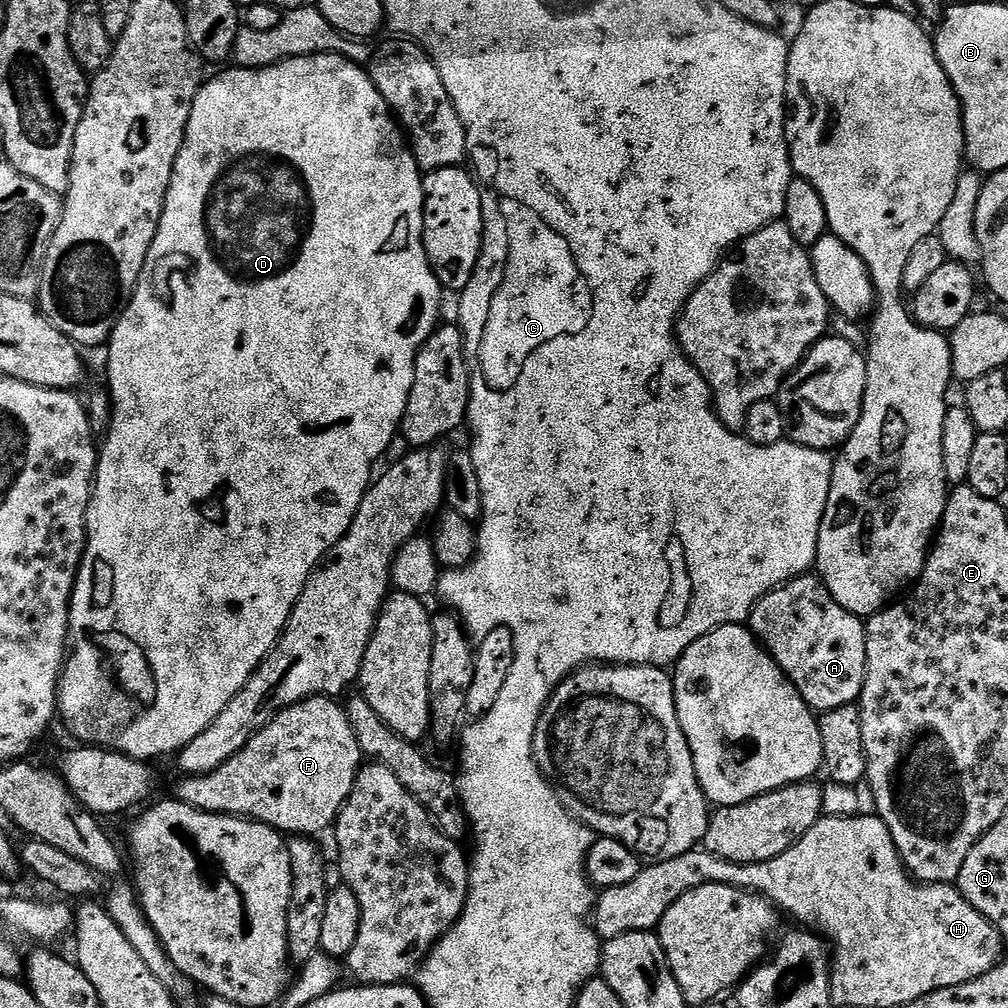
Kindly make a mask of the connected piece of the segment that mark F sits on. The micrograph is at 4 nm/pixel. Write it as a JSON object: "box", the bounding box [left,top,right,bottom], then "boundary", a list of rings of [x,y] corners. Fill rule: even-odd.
{"box":[174,696,362,837],"boundary":[[[311,696],[309,700],[282,709],[262,731],[246,742],[242,750],[238,750],[238,754],[234,754],[234,758],[218,766],[218,770],[204,776],[184,776],[174,792],[175,799],[203,812],[257,820],[259,824],[268,824],[289,837],[319,837],[319,832],[327,828],[329,831],[335,825],[362,767],[360,747],[354,738],[354,730],[350,730],[348,713],[336,704],[339,703],[327,696]]]}

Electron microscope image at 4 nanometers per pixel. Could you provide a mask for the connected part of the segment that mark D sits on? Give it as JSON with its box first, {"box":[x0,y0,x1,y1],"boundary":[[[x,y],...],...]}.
{"box":[58,52,442,762],"boundary":[[[316,52],[316,53],[315,53],[315,54],[313,54],[313,55],[312,55],[312,56],[295,56],[295,57],[294,57],[294,58],[290,58],[290,59],[289,59],[289,60],[284,60],[284,61],[282,61],[282,63],[280,63],[280,64],[272,64],[272,65],[270,65],[270,66],[269,66],[269,67],[268,67],[268,68],[242,68],[242,67],[239,67],[239,66],[232,66],[232,69],[230,69],[230,70],[229,70],[229,72],[224,72],[224,73],[222,73],[222,74],[221,74],[221,76],[216,76],[216,77],[214,77],[214,78],[213,78],[213,80],[212,80],[212,81],[210,81],[210,82],[209,82],[209,84],[208,84],[208,81],[207,81],[207,82],[204,82],[204,83],[201,83],[201,85],[200,85],[200,92],[199,92],[199,93],[198,93],[198,94],[197,94],[197,95],[196,95],[196,97],[195,97],[195,98],[194,98],[194,102],[193,102],[193,103],[192,103],[192,109],[191,109],[191,110],[190,110],[190,122],[189,122],[189,123],[188,123],[188,125],[187,125],[187,126],[186,126],[186,130],[185,130],[185,131],[184,131],[184,141],[183,141],[183,142],[182,142],[182,150],[181,150],[181,151],[180,151],[180,153],[179,153],[179,154],[178,154],[178,158],[177,158],[177,159],[176,159],[176,161],[175,161],[175,162],[174,162],[174,174],[173,174],[173,175],[172,175],[172,177],[171,177],[171,178],[170,178],[170,190],[169,190],[169,191],[168,191],[168,193],[167,193],[167,194],[166,194],[166,202],[165,202],[165,203],[164,203],[164,209],[163,209],[163,210],[162,210],[162,222],[161,222],[161,223],[160,223],[160,225],[159,225],[159,226],[158,226],[158,234],[157,234],[157,235],[156,235],[156,237],[155,237],[155,238],[154,238],[154,242],[153,242],[153,243],[152,243],[152,245],[151,245],[151,246],[150,246],[150,254],[149,254],[149,255],[148,255],[148,257],[147,257],[147,258],[146,258],[146,262],[145,262],[145,263],[144,263],[144,265],[143,265],[143,266],[142,266],[142,274],[141,274],[141,275],[140,275],[140,277],[139,277],[139,278],[138,278],[138,282],[137,282],[137,283],[136,283],[136,289],[135,289],[135,290],[134,290],[134,294],[133,294],[133,295],[132,295],[132,296],[131,296],[131,297],[130,297],[130,299],[128,299],[128,304],[127,304],[127,305],[126,305],[126,307],[124,307],[124,312],[123,312],[123,313],[122,313],[122,315],[121,315],[121,316],[120,316],[120,320],[119,320],[119,322],[118,322],[118,323],[116,323],[116,325],[115,325],[115,326],[114,326],[114,330],[113,330],[113,331],[112,331],[112,337],[110,337],[110,338],[109,338],[109,340],[108,340],[108,342],[107,342],[107,345],[106,345],[106,351],[108,351],[108,392],[109,392],[109,393],[108,393],[108,392],[107,392],[107,395],[108,395],[108,396],[109,396],[109,397],[110,397],[110,407],[111,407],[111,409],[112,409],[112,421],[111,421],[111,422],[110,422],[110,426],[109,426],[109,427],[108,427],[108,433],[107,433],[107,434],[105,434],[105,435],[104,435],[104,436],[103,436],[103,437],[102,437],[102,443],[101,443],[101,444],[100,444],[100,445],[99,445],[99,448],[98,448],[98,455],[97,455],[97,457],[96,457],[96,479],[95,479],[95,480],[93,480],[93,481],[92,481],[92,497],[91,497],[91,498],[90,498],[90,502],[89,502],[89,503],[88,503],[88,513],[87,513],[87,514],[86,514],[86,528],[87,528],[87,529],[88,529],[88,539],[87,539],[87,541],[86,541],[86,543],[85,543],[85,546],[84,546],[84,557],[83,557],[83,558],[82,558],[82,559],[80,559],[80,573],[78,573],[78,575],[76,575],[76,585],[75,585],[75,586],[74,586],[74,590],[73,590],[73,591],[72,591],[72,605],[71,605],[71,606],[70,606],[70,618],[69,618],[69,619],[68,619],[68,647],[69,647],[69,649],[68,649],[68,651],[67,651],[67,653],[66,653],[66,659],[65,659],[65,662],[64,662],[64,670],[63,670],[63,672],[61,672],[61,674],[60,674],[60,687],[59,687],[59,689],[58,689],[58,716],[59,716],[59,719],[60,719],[60,720],[61,720],[61,721],[62,721],[62,720],[63,720],[63,719],[64,719],[64,724],[65,724],[65,726],[66,726],[66,727],[68,727],[68,728],[69,728],[69,730],[70,730],[70,731],[72,731],[72,732],[73,732],[73,734],[74,734],[74,735],[76,735],[76,736],[77,736],[77,738],[78,738],[78,739],[80,739],[80,740],[77,740],[77,741],[80,741],[80,742],[83,742],[83,743],[84,743],[84,744],[85,744],[85,745],[88,745],[88,746],[99,746],[99,747],[102,747],[102,748],[106,748],[106,749],[109,749],[109,750],[111,750],[111,751],[114,751],[114,752],[121,752],[121,754],[122,754],[122,755],[123,755],[123,756],[132,756],[132,757],[134,757],[134,759],[136,759],[136,760],[142,760],[142,761],[145,761],[145,762],[156,762],[156,759],[158,759],[158,758],[159,758],[159,756],[168,756],[168,755],[170,755],[170,756],[169,756],[169,757],[171,757],[171,756],[172,756],[172,755],[173,755],[173,754],[176,754],[176,753],[179,753],[179,751],[180,751],[180,749],[182,749],[182,748],[185,748],[185,746],[187,746],[187,744],[189,744],[189,743],[190,743],[190,742],[194,742],[194,738],[198,738],[198,734],[202,734],[202,730],[206,730],[206,729],[207,729],[207,728],[208,728],[208,727],[210,727],[210,725],[212,725],[212,723],[213,723],[213,722],[214,722],[214,718],[218,718],[218,714],[222,714],[222,710],[226,710],[226,705],[227,705],[227,704],[229,704],[229,702],[230,702],[230,698],[234,698],[234,694],[238,694],[238,693],[239,693],[239,692],[240,692],[240,691],[241,691],[241,690],[242,690],[242,686],[246,686],[246,682],[247,682],[247,681],[248,681],[248,679],[249,679],[249,678],[250,678],[250,677],[252,677],[252,675],[253,675],[253,674],[255,674],[255,673],[256,673],[256,671],[257,671],[257,670],[258,670],[258,666],[259,666],[259,665],[260,665],[260,663],[261,663],[261,662],[262,662],[262,661],[263,661],[263,660],[264,660],[264,659],[266,659],[266,658],[267,658],[267,657],[268,657],[268,656],[269,656],[269,654],[270,654],[270,653],[272,653],[272,649],[273,649],[273,648],[275,648],[275,646],[276,646],[276,644],[277,644],[277,643],[278,643],[278,641],[279,641],[279,640],[280,640],[280,638],[281,638],[281,636],[283,636],[283,635],[284,635],[284,630],[285,630],[285,628],[287,628],[287,627],[288,627],[288,619],[289,619],[289,618],[290,618],[290,614],[291,614],[291,613],[292,613],[292,611],[293,611],[293,610],[294,610],[294,606],[295,606],[295,605],[296,605],[296,603],[297,603],[297,602],[298,602],[298,598],[299,598],[299,597],[300,597],[300,595],[301,595],[301,594],[302,594],[302,590],[303,590],[303,589],[304,589],[304,587],[305,587],[305,586],[306,586],[306,582],[307,582],[307,581],[308,581],[308,579],[309,579],[309,578],[310,578],[310,574],[311,574],[311,573],[312,573],[312,571],[314,571],[314,570],[315,570],[315,568],[316,568],[316,567],[318,567],[318,566],[319,566],[319,565],[320,565],[320,561],[321,561],[321,560],[323,560],[323,559],[324,559],[324,557],[325,557],[325,556],[327,556],[327,554],[328,554],[328,552],[329,552],[329,551],[330,551],[330,549],[332,549],[332,548],[333,548],[333,546],[334,546],[334,545],[336,545],[336,543],[337,543],[337,542],[338,542],[338,541],[339,541],[339,540],[341,540],[341,538],[343,538],[343,536],[344,536],[344,535],[345,535],[345,534],[346,534],[346,530],[350,530],[350,522],[354,522],[354,514],[358,514],[358,506],[362,506],[362,498],[363,498],[363,497],[364,497],[364,496],[365,496],[365,495],[366,495],[366,493],[368,493],[368,490],[369,490],[369,487],[370,487],[370,485],[371,485],[371,483],[372,483],[372,481],[373,481],[373,479],[374,479],[374,471],[373,471],[373,472],[372,472],[372,467],[374,467],[374,466],[375,466],[375,464],[376,464],[376,463],[378,463],[378,462],[380,462],[380,463],[381,463],[381,461],[383,461],[383,460],[384,460],[384,459],[385,459],[385,456],[386,456],[386,454],[387,454],[387,450],[388,450],[388,447],[389,447],[389,446],[390,446],[390,442],[391,442],[391,440],[392,440],[392,439],[393,439],[393,438],[395,438],[395,437],[396,437],[396,435],[397,435],[397,434],[398,434],[398,433],[399,433],[399,432],[400,432],[400,431],[401,431],[401,428],[402,428],[402,425],[403,425],[403,423],[404,423],[404,415],[405,415],[405,414],[406,414],[406,402],[407,402],[407,401],[408,401],[408,399],[409,399],[409,398],[410,398],[410,390],[411,390],[411,389],[412,389],[412,387],[413,387],[413,386],[414,386],[414,370],[415,370],[415,369],[416,369],[416,359],[417,359],[417,358],[418,358],[418,354],[419,354],[419,353],[420,353],[420,351],[421,351],[421,350],[422,350],[422,346],[423,346],[423,345],[424,345],[424,344],[425,344],[425,342],[427,342],[427,340],[429,340],[429,339],[430,339],[430,337],[432,337],[432,334],[433,334],[433,332],[435,332],[435,331],[436,331],[436,329],[437,329],[437,327],[438,327],[438,325],[439,325],[439,324],[440,324],[440,323],[441,323],[441,320],[440,320],[440,295],[442,295],[442,289],[441,289],[441,286],[440,286],[440,283],[439,283],[439,282],[438,282],[438,278],[437,278],[437,277],[436,277],[436,275],[435,275],[435,274],[434,274],[434,270],[433,270],[433,269],[432,269],[432,267],[431,267],[431,266],[430,266],[430,262],[429,262],[429,261],[428,261],[428,255],[427,255],[427,254],[426,254],[426,246],[425,246],[425,245],[424,245],[424,176],[423,176],[423,175],[422,175],[422,170],[421,170],[421,169],[420,169],[420,167],[419,167],[419,166],[418,166],[418,162],[417,162],[417,161],[416,161],[416,160],[415,160],[415,159],[414,159],[414,157],[413,157],[413,156],[412,156],[412,150],[411,150],[411,147],[409,147],[409,145],[408,145],[408,144],[407,144],[407,143],[406,143],[406,137],[405,137],[405,135],[404,135],[404,133],[403,133],[403,131],[401,131],[401,129],[400,129],[400,128],[399,128],[399,127],[398,127],[398,124],[397,124],[397,121],[396,121],[396,120],[395,120],[395,119],[394,119],[394,117],[393,117],[393,115],[392,115],[392,113],[391,113],[391,112],[389,112],[389,111],[388,111],[388,103],[387,103],[387,102],[386,102],[386,101],[384,101],[384,99],[383,99],[383,98],[382,98],[382,94],[378,94],[378,90],[377,90],[377,89],[376,89],[376,87],[375,87],[375,86],[374,86],[374,82],[373,82],[373,81],[372,81],[372,80],[371,80],[371,79],[370,79],[370,78],[369,78],[369,77],[368,77],[368,73],[367,73],[367,71],[365,71],[365,69],[364,69],[364,68],[363,68],[363,67],[361,67],[361,65],[359,65],[359,64],[356,64],[356,63],[355,63],[355,62],[354,62],[354,61],[353,61],[353,60],[348,60],[348,59],[347,59],[347,58],[345,58],[345,57],[344,57],[344,56],[339,56],[339,54],[337,54],[337,53],[336,53],[336,52]]]}

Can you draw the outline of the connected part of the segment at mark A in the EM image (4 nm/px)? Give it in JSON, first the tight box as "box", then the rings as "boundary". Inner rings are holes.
{"box":[750,574,866,714],"boundary":[[[805,574],[796,576],[793,580],[787,580],[778,588],[773,588],[770,594],[766,594],[754,606],[750,617],[750,627],[752,633],[755,634],[757,640],[767,648],[768,652],[776,659],[776,664],[780,667],[788,679],[792,681],[793,686],[798,690],[798,694],[802,694],[802,698],[812,709],[813,713],[823,714],[826,712],[833,712],[839,708],[851,708],[857,703],[864,689],[864,679],[866,678],[866,634],[864,629],[866,627],[865,621],[861,617],[855,616],[850,610],[846,610],[842,606],[838,606],[838,602],[834,598],[834,594],[830,594],[830,590],[825,586],[824,581],[816,574]]]}

